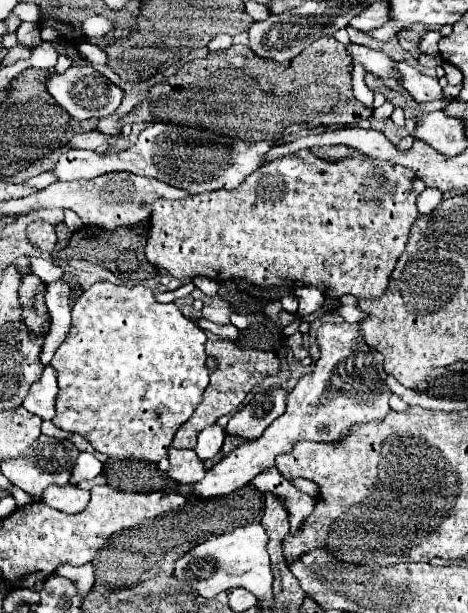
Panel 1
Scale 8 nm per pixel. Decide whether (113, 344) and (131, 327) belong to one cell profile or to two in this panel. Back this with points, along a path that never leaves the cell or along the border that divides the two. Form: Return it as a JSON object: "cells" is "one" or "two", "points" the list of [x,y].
{"cells":"one","points":[[119,333]]}

